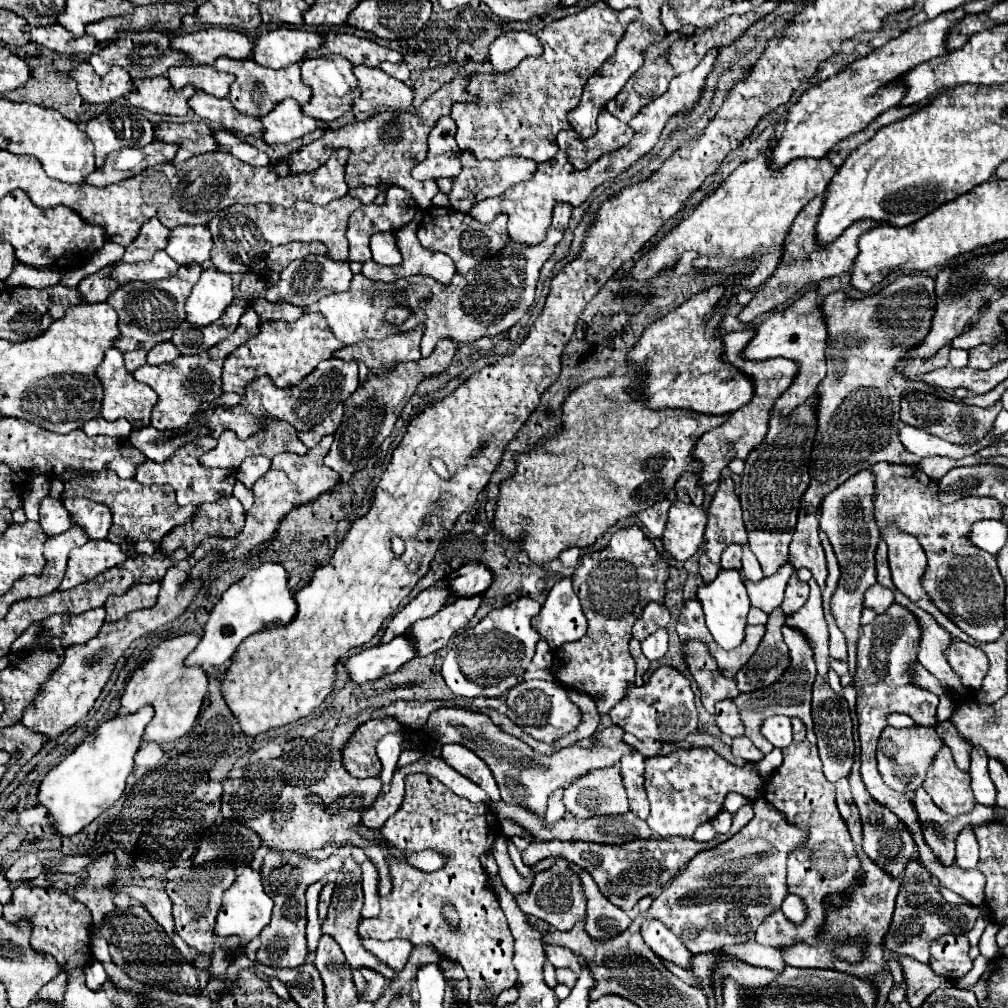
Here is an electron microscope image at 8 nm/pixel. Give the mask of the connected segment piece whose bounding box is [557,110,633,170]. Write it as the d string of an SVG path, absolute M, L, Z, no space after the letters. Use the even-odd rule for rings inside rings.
M607 110L599 114L599 130L585 142L581 142L575 132L565 130L557 134L559 150L569 154L569 160L575 168L585 170L595 160L599 160L603 154L611 154L625 146L633 138L633 130L629 124L623 124L615 116L611 116Z

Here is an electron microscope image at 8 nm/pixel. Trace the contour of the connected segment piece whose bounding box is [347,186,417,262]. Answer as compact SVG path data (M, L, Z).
M391 186L387 190L387 200L383 206L367 204L353 212L349 218L349 256L351 262L367 262L372 259L369 250L369 238L377 232L385 230L397 230L409 224L417 212L417 204L413 204L413 198L409 192L405 192L399 186Z

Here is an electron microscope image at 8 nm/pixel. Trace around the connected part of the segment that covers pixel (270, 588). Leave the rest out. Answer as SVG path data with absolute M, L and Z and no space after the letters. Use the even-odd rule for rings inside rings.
M267 562L255 570L249 570L243 580L235 582L231 588L223 592L223 598L209 614L209 620L205 624L205 634L197 648L187 656L185 664L199 664L199 666L223 666L227 668L231 664L231 658L247 636L261 632L265 628L273 626L285 626L293 620L297 614L297 602L293 590L287 586L287 572L281 564Z

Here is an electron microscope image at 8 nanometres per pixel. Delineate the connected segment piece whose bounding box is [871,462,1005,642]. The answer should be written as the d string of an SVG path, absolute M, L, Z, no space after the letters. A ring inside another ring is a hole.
M875 464L871 468L877 476L877 488L875 488L875 518L877 524L897 524L902 531L917 536L921 548L925 550L929 568L923 576L923 586L927 594L933 598L935 606L951 618L963 632L967 632L971 638L979 642L995 642L1003 630L1005 630L1005 582L999 574L995 556L989 552L983 552L975 548L969 540L967 534L973 522L983 520L983 518L999 518L1001 516L1001 504L997 500L989 497L965 497L953 504L941 506L937 502L937 482L929 478L919 466L897 466L897 464Z

